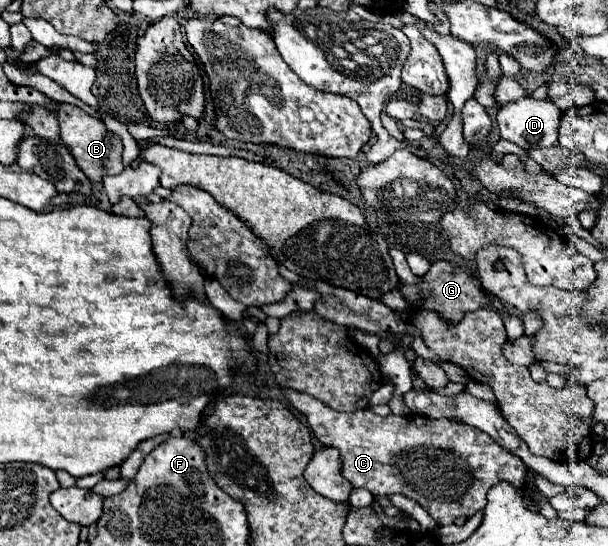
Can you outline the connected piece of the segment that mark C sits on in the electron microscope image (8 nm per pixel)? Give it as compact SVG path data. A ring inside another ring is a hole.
M279 388L281 394L291 402L291 408L307 418L307 424L311 426L313 434L321 444L331 444L337 450L341 450L343 458L343 476L353 484L353 488L365 488L373 496L391 496L391 494L403 494L411 500L415 500L421 508L425 508L431 518L439 526L453 524L457 516L471 516L477 510L485 508L487 492L497 482L509 482L517 490L525 488L525 474L527 466L517 458L515 454L501 448L489 434L483 430L477 430L473 426L455 424L449 420L431 420L425 416L377 416L369 408L357 410L357 412L337 412L313 398L311 394L297 394L295 390Z

